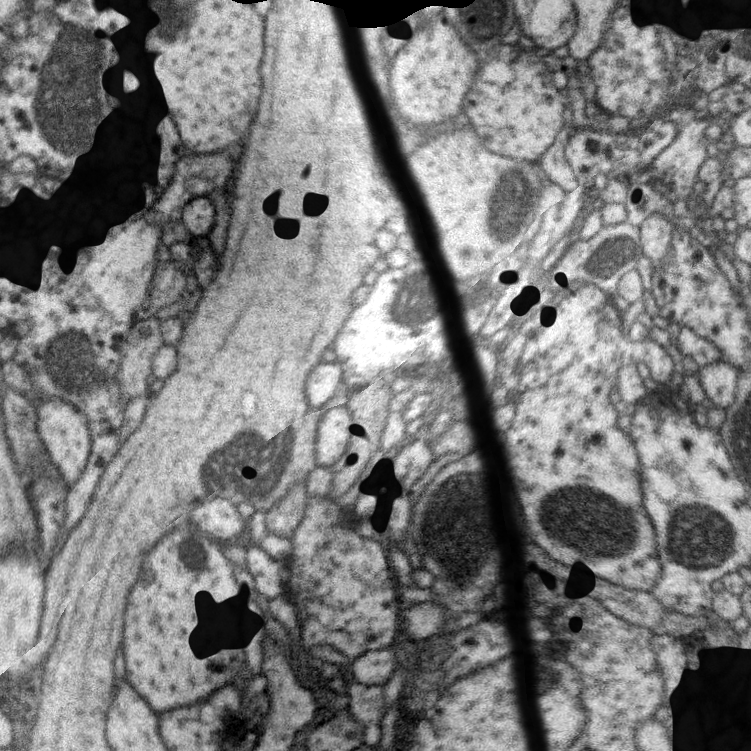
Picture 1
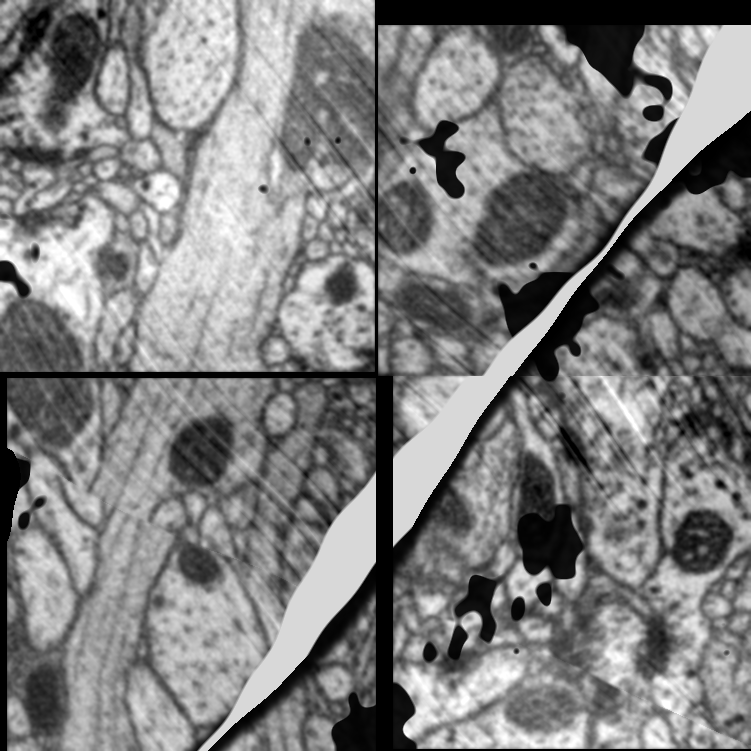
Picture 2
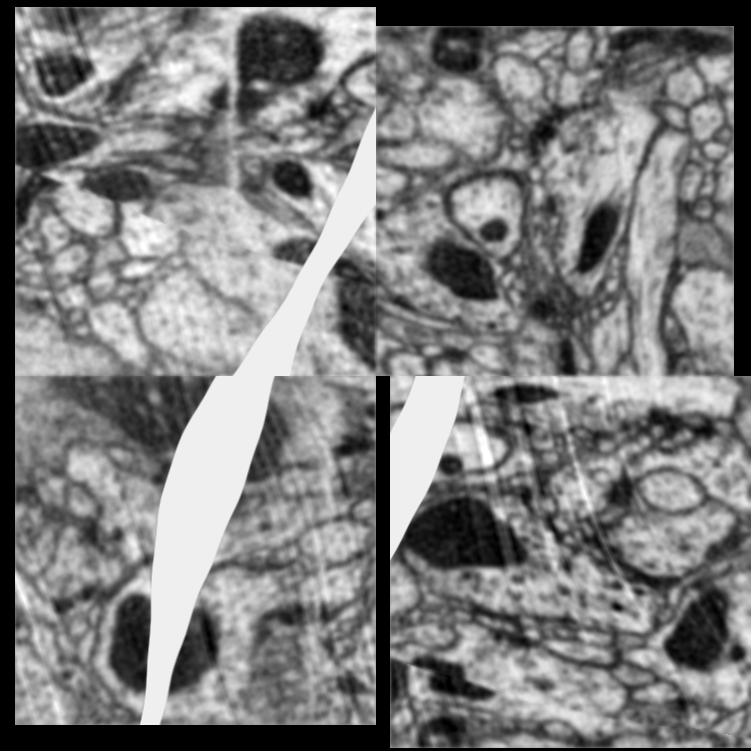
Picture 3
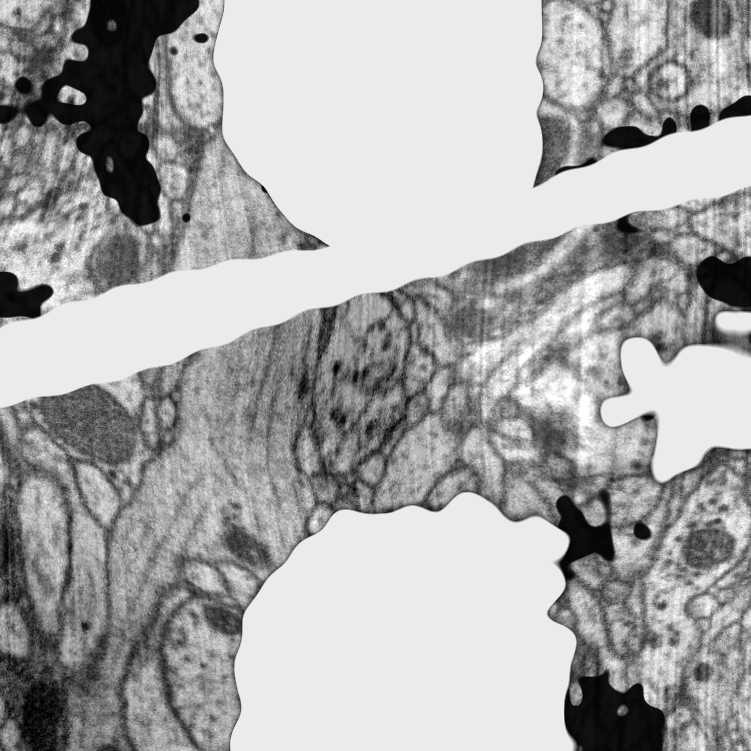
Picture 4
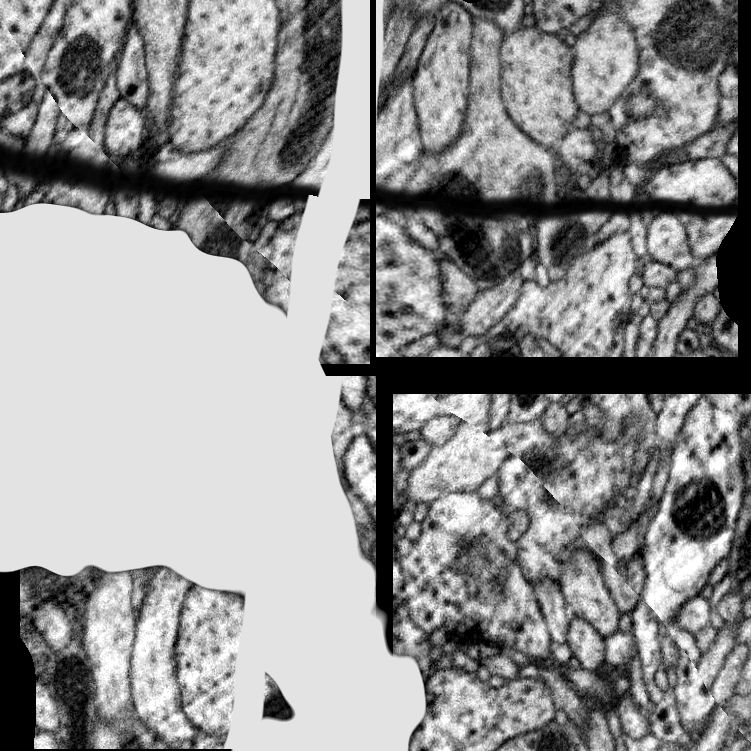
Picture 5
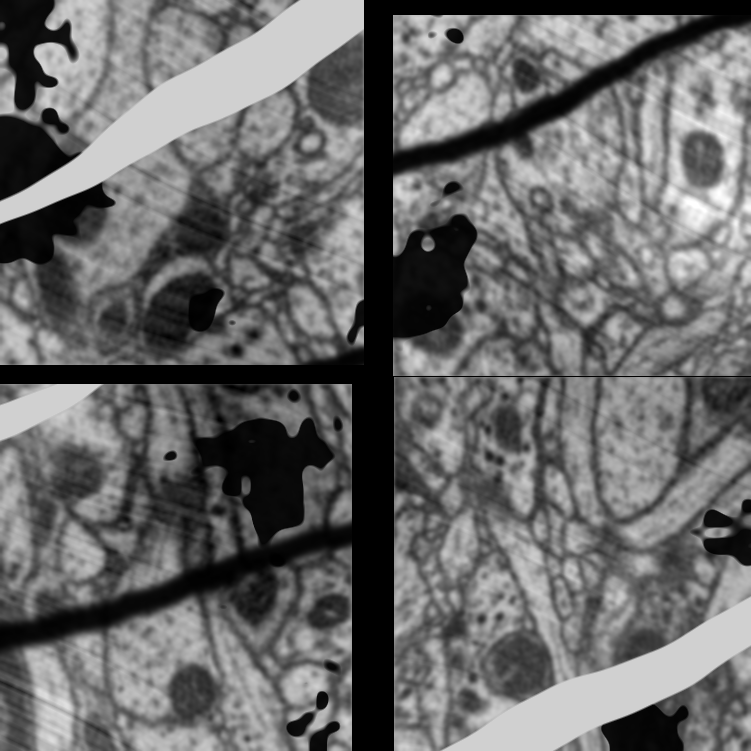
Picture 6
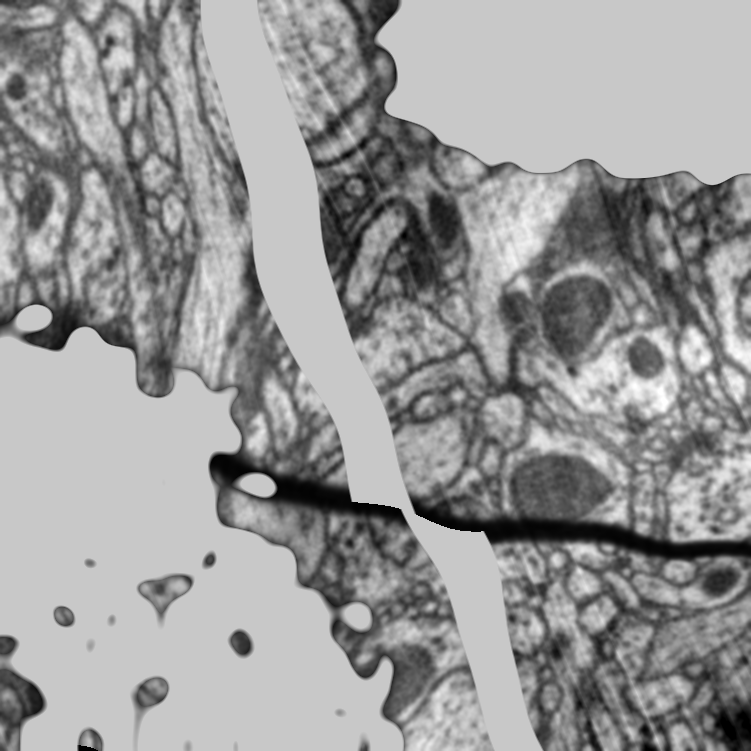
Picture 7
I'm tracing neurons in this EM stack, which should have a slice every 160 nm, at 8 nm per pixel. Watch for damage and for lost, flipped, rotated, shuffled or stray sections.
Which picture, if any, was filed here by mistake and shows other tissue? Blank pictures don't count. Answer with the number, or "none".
3

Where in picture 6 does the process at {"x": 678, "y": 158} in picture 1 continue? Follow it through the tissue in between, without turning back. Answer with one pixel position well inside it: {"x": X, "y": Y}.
{"x": 359, "y": 263}

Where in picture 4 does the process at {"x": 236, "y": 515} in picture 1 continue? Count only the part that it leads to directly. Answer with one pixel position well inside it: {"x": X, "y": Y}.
{"x": 204, "y": 577}

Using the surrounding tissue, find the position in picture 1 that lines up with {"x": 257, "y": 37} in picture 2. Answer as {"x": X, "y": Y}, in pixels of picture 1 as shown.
{"x": 298, "y": 76}

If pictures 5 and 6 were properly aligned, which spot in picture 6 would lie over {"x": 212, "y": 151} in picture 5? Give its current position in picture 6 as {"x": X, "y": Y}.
{"x": 627, "y": 522}

